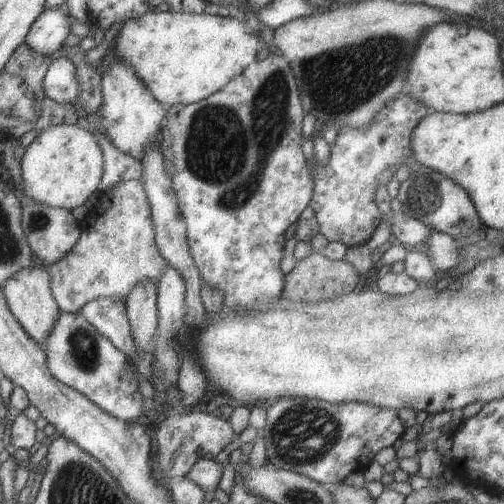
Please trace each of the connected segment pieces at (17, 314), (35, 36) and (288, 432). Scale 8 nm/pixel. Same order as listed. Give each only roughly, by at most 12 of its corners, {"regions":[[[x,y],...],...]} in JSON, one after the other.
{"regions":[[[46,268],[16,272],[1,288],[26,334],[46,346],[61,311]],[[66,8],[44,10],[26,36],[36,54],[53,54],[71,34]],[[280,398],[268,462],[326,486],[404,434],[366,402]]]}

